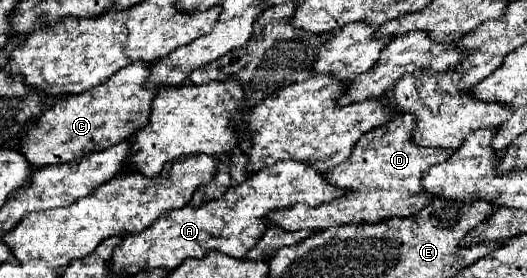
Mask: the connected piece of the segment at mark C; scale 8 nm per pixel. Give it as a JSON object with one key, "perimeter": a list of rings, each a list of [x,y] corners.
{"perimeter":[[[145,61],[131,63],[115,73],[109,81],[87,93],[61,97],[23,137],[19,149],[25,153],[27,161],[37,169],[73,161],[81,155],[81,151],[91,153],[107,149],[143,129],[149,123],[151,103],[157,93],[157,89],[143,89],[143,81],[147,81],[147,71],[151,71],[151,65],[153,63]]]}

